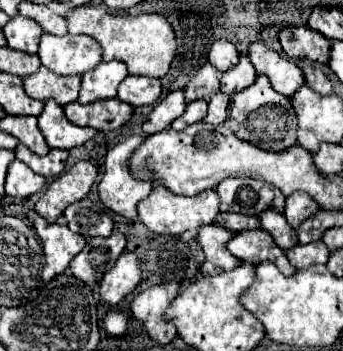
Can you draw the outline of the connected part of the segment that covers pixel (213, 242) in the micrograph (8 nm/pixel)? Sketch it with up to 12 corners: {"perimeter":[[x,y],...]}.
{"perimeter":[[215,224],[199,228],[205,252],[203,276],[243,264],[227,250],[231,230]]}

